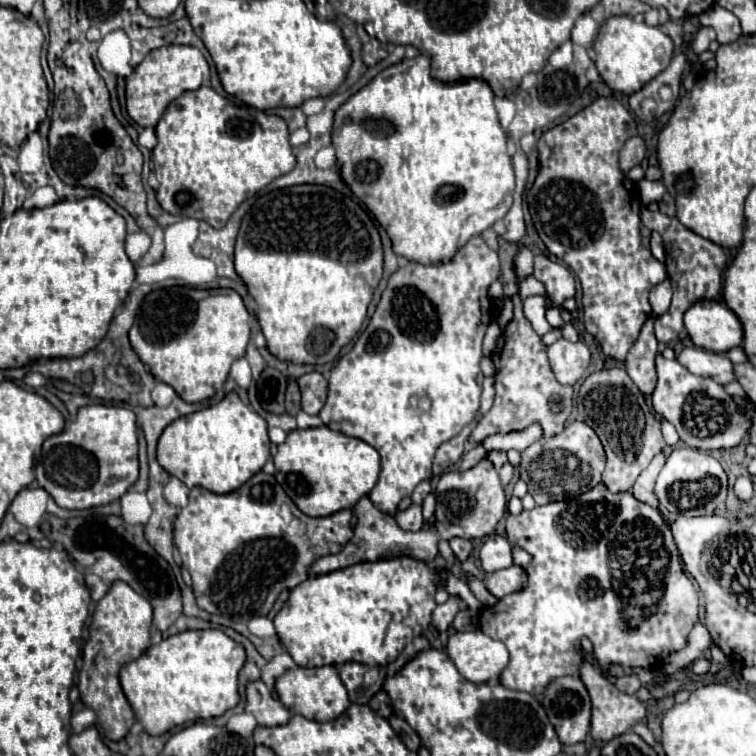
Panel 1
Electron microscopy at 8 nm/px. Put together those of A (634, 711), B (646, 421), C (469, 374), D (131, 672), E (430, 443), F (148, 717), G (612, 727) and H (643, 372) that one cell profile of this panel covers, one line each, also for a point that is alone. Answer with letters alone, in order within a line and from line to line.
A G
B
C E
D F
H

